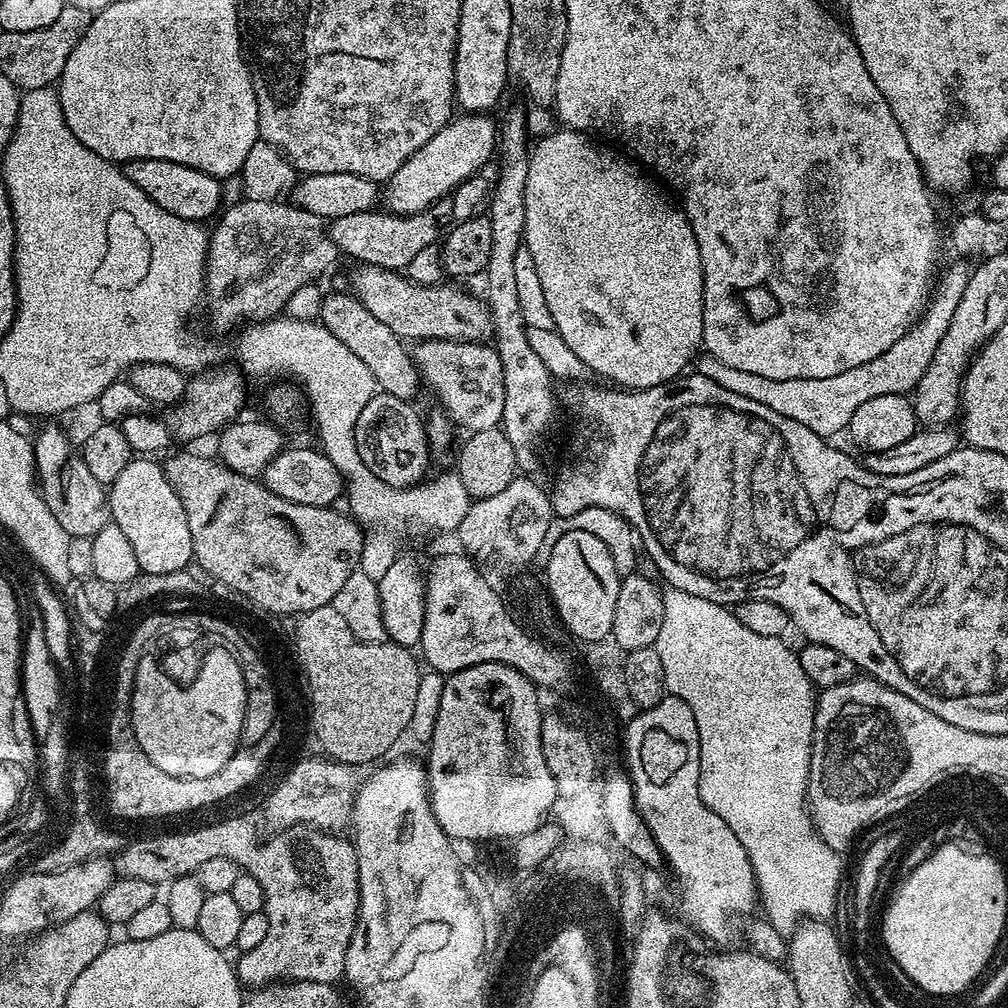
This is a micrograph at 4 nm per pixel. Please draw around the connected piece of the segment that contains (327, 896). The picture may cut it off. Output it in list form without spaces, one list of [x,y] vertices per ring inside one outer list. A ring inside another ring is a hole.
[[[232,816],[229,820],[220,820],[217,824],[208,824],[205,828],[192,828],[189,832],[172,832],[169,836],[152,836],[149,840],[132,840],[128,842],[118,853],[118,872],[121,877],[129,876],[130,878],[142,878],[146,882],[157,886],[167,886],[180,876],[191,876],[195,873],[198,866],[202,866],[202,862],[206,862],[206,858],[230,858],[230,862],[234,862],[247,875],[254,877],[258,882],[258,886],[264,895],[264,910],[268,916],[270,927],[268,927],[266,938],[254,950],[239,953],[238,959],[235,961],[237,977],[245,985],[248,986],[264,986],[269,982],[279,978],[284,982],[295,982],[298,980],[309,980],[310,982],[322,982],[323,984],[336,984],[341,977],[344,976],[344,963],[346,962],[346,950],[350,946],[350,938],[356,929],[356,920],[360,916],[360,879],[358,878],[358,857],[356,857],[356,845],[351,839],[347,840],[347,835],[337,834],[335,832],[322,832],[318,828],[311,826],[292,826],[287,830],[280,830],[277,836],[272,836],[269,840],[260,841],[260,836],[256,833],[256,828],[244,816]]]

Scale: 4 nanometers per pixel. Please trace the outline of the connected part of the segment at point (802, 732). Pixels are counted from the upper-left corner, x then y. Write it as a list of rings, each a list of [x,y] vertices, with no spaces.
[[[671,586],[663,589],[664,609],[662,610],[662,630],[658,630],[658,638],[654,647],[658,650],[658,658],[662,658],[662,674],[664,687],[671,695],[677,696],[694,714],[694,722],[698,726],[700,739],[700,797],[702,802],[742,842],[746,854],[750,858],[752,873],[756,876],[756,887],[760,894],[760,904],[764,907],[763,915],[783,934],[791,933],[801,920],[808,918],[828,918],[836,908],[836,891],[840,888],[840,860],[837,849],[826,846],[816,829],[812,826],[812,817],[808,810],[808,775],[810,774],[810,758],[812,757],[812,731],[816,717],[817,689],[812,679],[804,673],[800,665],[799,655],[791,652],[779,636],[763,636],[754,634],[754,630],[746,630],[736,618],[731,607],[715,604],[706,598],[698,598],[698,594],[686,594],[686,590],[678,590]]]

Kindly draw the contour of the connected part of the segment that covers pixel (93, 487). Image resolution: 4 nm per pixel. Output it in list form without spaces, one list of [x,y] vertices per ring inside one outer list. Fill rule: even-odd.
[[[59,427],[44,428],[37,436],[34,436],[34,451],[36,454],[36,474],[42,478],[38,487],[44,494],[46,506],[50,506],[50,514],[54,514],[54,518],[58,518],[58,526],[62,526],[62,530],[66,530],[68,537],[86,536],[91,537],[98,534],[98,530],[102,530],[102,526],[110,523],[110,513],[108,510],[108,494],[105,485],[98,482],[98,478],[94,478],[94,474],[90,474],[90,470],[86,470],[86,462],[79,458],[68,460],[65,464],[60,464],[57,468],[48,468],[48,448],[64,448],[70,442],[69,437],[65,435]]]

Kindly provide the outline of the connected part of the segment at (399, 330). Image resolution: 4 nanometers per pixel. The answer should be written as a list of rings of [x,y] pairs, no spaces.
[[[369,264],[359,265],[352,276],[350,292],[374,314],[383,325],[405,341],[421,340],[471,340],[488,342],[493,339],[493,327],[488,305],[478,295],[459,292],[445,286],[422,286],[408,279],[407,275],[390,268]]]

